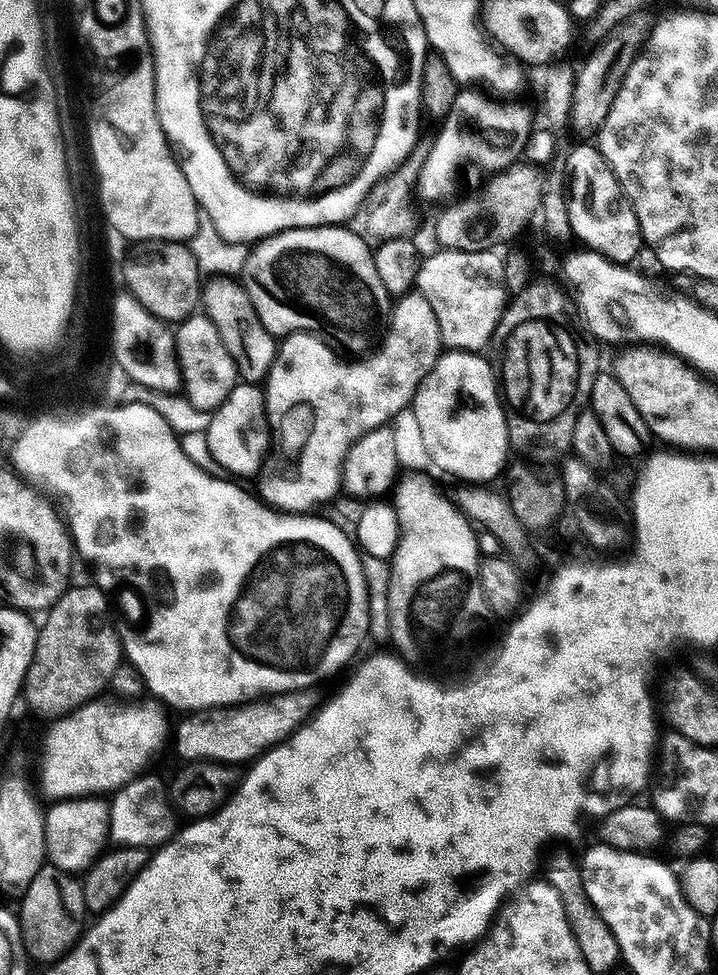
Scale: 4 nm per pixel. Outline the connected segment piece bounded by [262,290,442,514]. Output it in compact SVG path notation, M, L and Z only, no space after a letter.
M417 290L406 293L393 303L383 336L384 345L365 364L347 364L339 360L332 353L335 351L321 337L313 336L311 332L293 332L291 336L285 336L279 341L276 357L262 388L264 414L268 417L271 435L275 443L276 440L280 443L280 452L285 462L292 467L289 480L276 480L268 488L267 499L279 511L304 514L315 509L312 508L315 504L334 499L336 491L341 491L344 459L354 442L375 428L385 427L389 423L388 419L398 415L403 408L405 411L415 398L426 374L430 374L434 362L442 354L438 318L430 302Z

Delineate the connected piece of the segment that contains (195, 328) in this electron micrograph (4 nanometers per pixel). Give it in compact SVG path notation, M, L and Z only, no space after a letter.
M193 314L177 323L174 328L176 338L176 358L180 362L182 375L182 392L188 395L188 404L198 411L213 413L230 398L236 389L238 373L234 358L230 358L230 350L222 342L218 334L218 326L210 322L203 314Z

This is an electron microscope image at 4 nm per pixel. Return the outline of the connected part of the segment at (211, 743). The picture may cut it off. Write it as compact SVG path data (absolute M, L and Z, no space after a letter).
M319 687L278 692L247 701L236 707L213 708L203 714L192 714L180 724L180 756L184 762L215 760L239 766L243 760L255 761L269 748L287 740L301 724L312 719L321 703Z

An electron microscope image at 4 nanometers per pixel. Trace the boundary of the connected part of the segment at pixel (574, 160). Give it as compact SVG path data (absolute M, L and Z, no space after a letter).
M580 142L580 145L568 156L568 180L566 195L572 235L581 240L585 249L602 254L608 260L625 266L642 249L642 237L636 211L620 189L612 167L604 161L599 147L592 142Z

